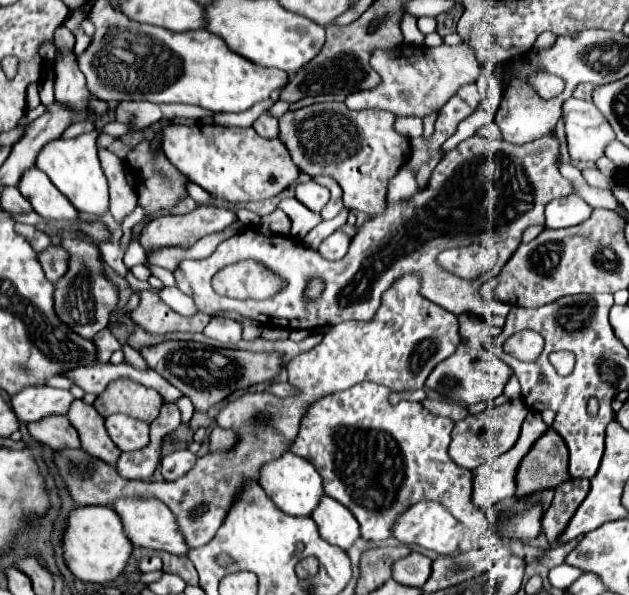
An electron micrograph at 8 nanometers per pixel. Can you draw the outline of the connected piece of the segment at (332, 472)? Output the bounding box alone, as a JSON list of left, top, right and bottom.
[290,381,512,577]

